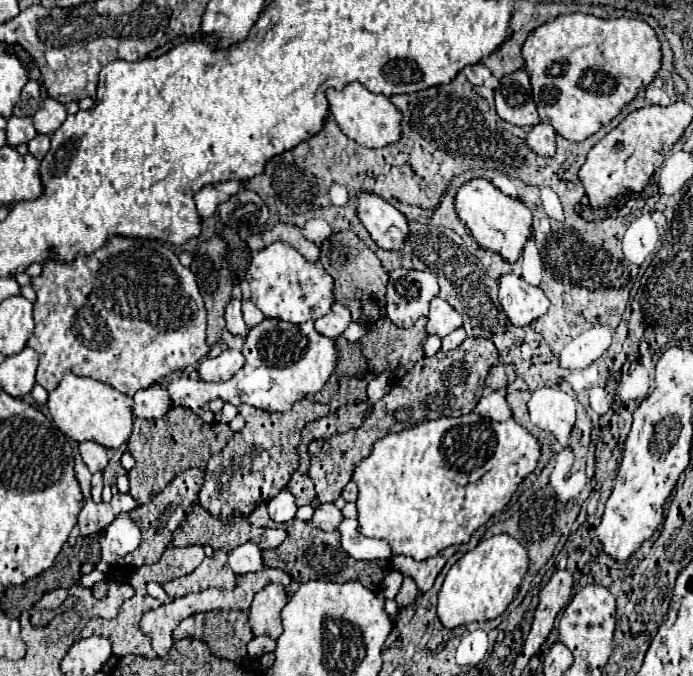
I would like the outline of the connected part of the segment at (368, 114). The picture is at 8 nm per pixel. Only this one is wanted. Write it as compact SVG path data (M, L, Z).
M352 82L342 92L328 88L326 98L330 104L328 110L334 116L340 130L360 146L382 148L400 138L400 112L392 106L392 102L386 96L366 90L360 82Z

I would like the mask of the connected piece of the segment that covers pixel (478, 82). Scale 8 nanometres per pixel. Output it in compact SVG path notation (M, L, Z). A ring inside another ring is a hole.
M474 64L474 66L466 66L464 68L466 78L474 84L474 86L482 86L488 78L490 78L490 70L484 64Z

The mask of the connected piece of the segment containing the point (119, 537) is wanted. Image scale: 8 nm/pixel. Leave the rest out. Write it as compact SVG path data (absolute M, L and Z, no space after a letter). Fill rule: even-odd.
M120 514L114 518L112 524L108 524L100 532L100 546L102 546L102 560L97 564L96 570L106 572L116 566L116 560L120 556L126 556L128 552L136 550L140 544L140 530L132 522L128 514Z

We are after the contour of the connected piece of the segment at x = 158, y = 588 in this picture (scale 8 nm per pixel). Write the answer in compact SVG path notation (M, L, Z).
M150 582L147 585L147 590L148 593L153 597L158 599L162 603L170 603L174 599L168 596L165 591L163 590L162 586L155 583L155 582Z

